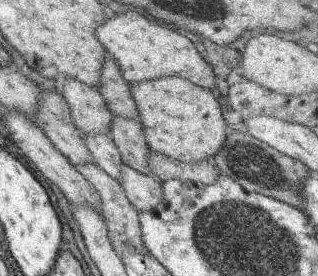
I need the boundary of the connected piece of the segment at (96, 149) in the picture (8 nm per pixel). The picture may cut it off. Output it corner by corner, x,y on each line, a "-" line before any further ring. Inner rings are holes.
99,134
96,136
84,135
84,142
88,152
92,154
92,160
97,167
100,167
108,176
115,181
122,180
122,166
125,164
110,135

